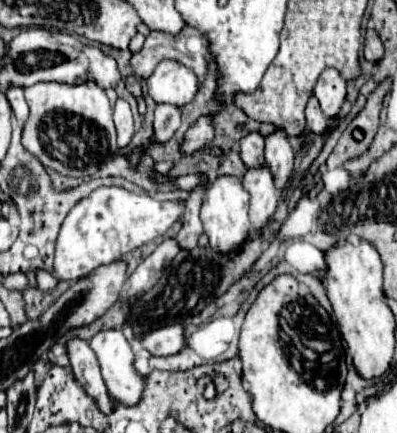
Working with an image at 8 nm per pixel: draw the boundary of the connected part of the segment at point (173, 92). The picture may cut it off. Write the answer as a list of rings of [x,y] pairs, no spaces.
[[[162,60],[148,78],[148,92],[158,104],[186,106],[198,90],[196,74],[176,60]]]

